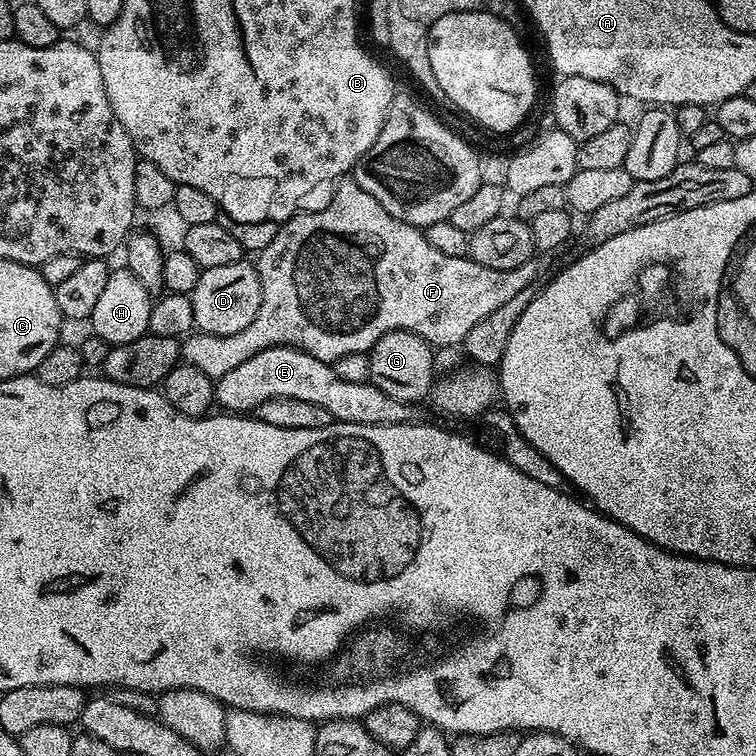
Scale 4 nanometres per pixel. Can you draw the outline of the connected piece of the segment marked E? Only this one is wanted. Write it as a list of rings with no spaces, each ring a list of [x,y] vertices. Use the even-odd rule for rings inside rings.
[[[267,348],[254,358],[246,358],[239,366],[234,366],[230,374],[222,374],[215,381],[216,398],[215,403],[220,404],[225,413],[228,414],[252,414],[255,413],[262,402],[274,398],[298,398],[298,402],[310,402],[314,406],[322,406],[332,415],[333,421],[341,424],[407,424],[417,419],[416,412],[411,403],[399,400],[393,396],[386,395],[383,390],[371,382],[346,382],[346,378],[338,378],[335,367],[327,360],[319,360],[310,354],[306,354],[301,348]]]

